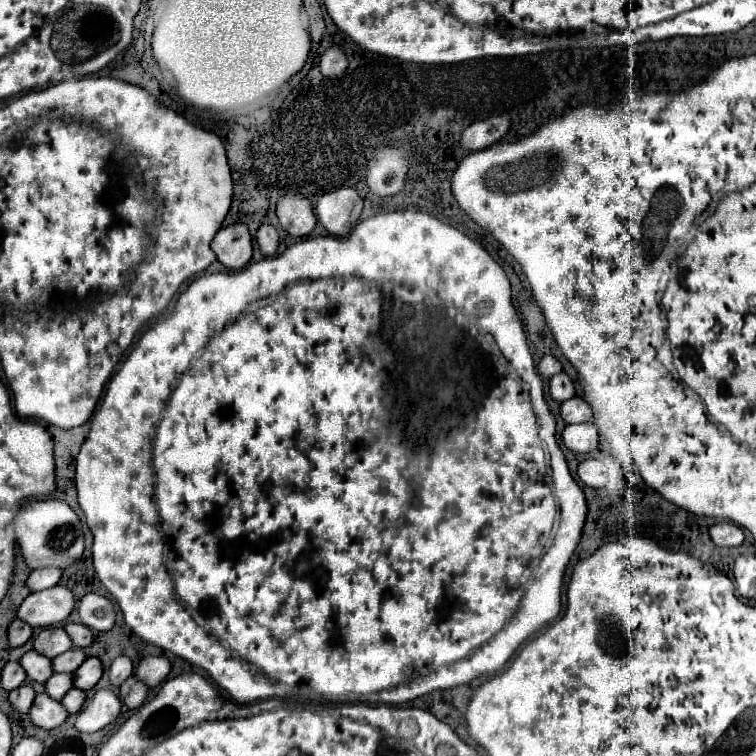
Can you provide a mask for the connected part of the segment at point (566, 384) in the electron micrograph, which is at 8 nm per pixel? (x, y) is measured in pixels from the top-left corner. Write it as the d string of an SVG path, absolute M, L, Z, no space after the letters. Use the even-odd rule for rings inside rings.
M566 372L554 374L550 378L550 396L556 402L564 402L564 400L574 396L574 384L572 384L572 380L570 380L570 376Z

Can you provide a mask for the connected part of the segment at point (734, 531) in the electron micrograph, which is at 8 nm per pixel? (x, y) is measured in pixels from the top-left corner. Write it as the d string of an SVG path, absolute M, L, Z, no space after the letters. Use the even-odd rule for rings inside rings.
M718 522L718 524L710 526L710 538L716 546L734 548L744 542L744 532L732 522Z

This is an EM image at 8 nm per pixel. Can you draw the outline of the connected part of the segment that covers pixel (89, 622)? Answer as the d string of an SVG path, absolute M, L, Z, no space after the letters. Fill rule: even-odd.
M86 594L78 602L78 614L84 626L96 632L108 632L114 626L114 604L100 594Z

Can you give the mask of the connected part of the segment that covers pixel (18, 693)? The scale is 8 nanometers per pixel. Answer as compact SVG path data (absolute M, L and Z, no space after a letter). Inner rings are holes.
M22 684L20 688L16 688L16 690L10 692L8 700L10 700L10 704L12 704L12 708L14 708L16 712L28 714L28 712L30 712L30 706L32 706L32 702L34 702L34 696L36 696L36 694L34 694L32 686Z

